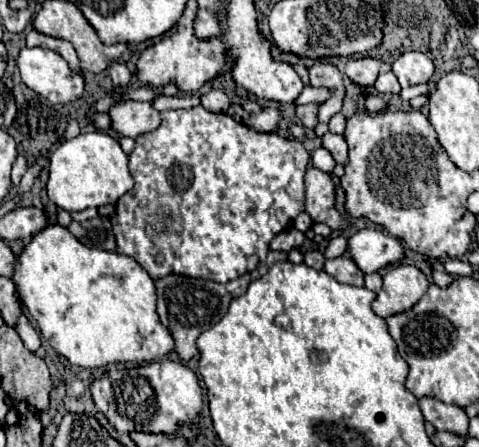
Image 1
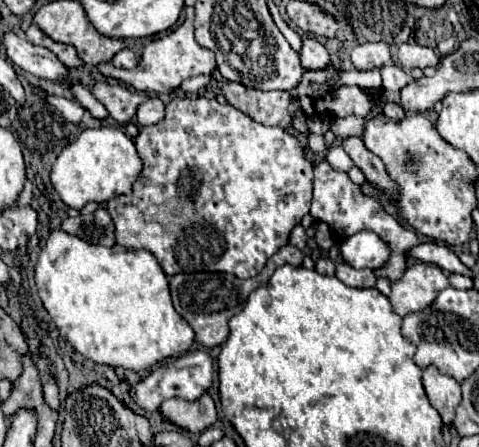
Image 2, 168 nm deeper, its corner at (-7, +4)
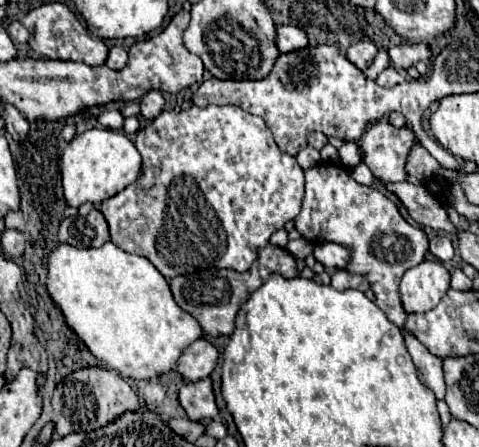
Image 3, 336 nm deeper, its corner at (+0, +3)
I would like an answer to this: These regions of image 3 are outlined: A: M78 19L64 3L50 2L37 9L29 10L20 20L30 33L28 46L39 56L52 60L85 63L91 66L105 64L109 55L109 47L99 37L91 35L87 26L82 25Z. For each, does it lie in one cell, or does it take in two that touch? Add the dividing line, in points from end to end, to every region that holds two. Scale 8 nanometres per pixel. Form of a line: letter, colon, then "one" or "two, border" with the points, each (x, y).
A: one

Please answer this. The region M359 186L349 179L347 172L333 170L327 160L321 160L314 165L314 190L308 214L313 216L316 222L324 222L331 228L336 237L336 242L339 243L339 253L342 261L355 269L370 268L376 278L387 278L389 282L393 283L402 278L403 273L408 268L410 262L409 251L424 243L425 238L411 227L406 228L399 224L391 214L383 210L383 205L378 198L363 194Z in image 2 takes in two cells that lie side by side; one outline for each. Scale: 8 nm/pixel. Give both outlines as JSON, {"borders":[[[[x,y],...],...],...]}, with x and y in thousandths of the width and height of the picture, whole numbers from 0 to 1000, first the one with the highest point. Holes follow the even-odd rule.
{"borders":[[[[670,358],[656,369],[656,425],[643,479],[653,483],[660,497],[683,501],[697,521],[704,544],[735,528],[735,521],[758,515],[783,519],[783,526],[791,528],[791,535],[800,537],[804,548],[812,553],[816,568],[810,573],[808,586],[795,600],[783,600],[779,611],[785,622],[808,622],[812,631],[820,633],[839,622],[841,611],[852,600],[854,562],[885,544],[887,532],[858,508],[848,510],[833,501],[816,479],[800,470],[800,459],[789,443],[758,434],[749,416],[729,400],[724,385],[695,380],[683,358]]],[[[758,515],[735,521],[735,528],[708,544],[712,582],[741,602],[795,600],[810,582],[816,562],[783,519]]]]}

